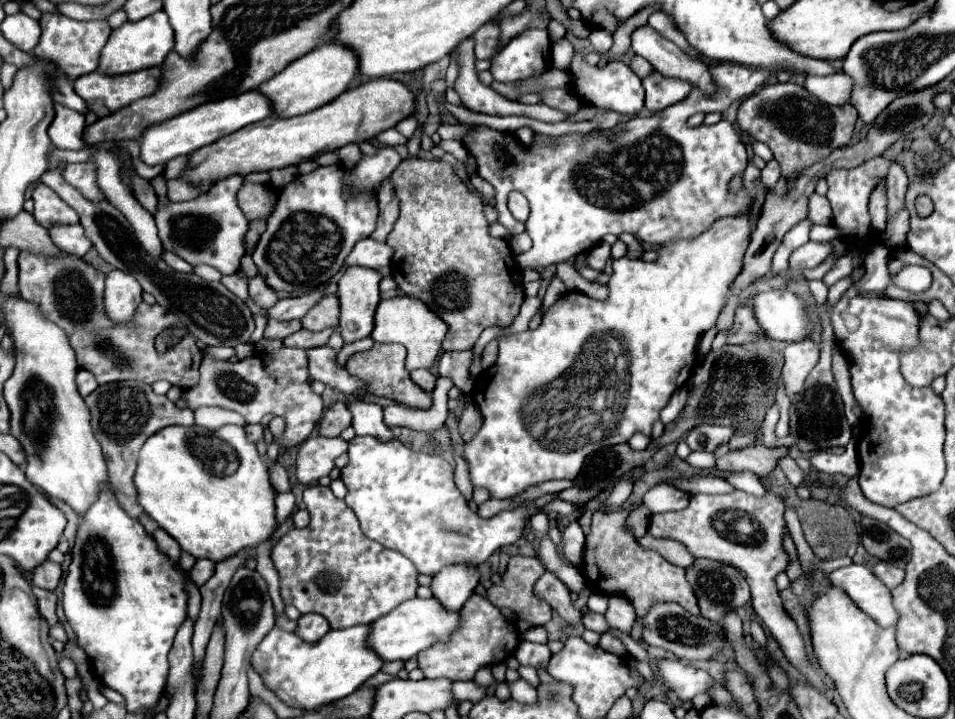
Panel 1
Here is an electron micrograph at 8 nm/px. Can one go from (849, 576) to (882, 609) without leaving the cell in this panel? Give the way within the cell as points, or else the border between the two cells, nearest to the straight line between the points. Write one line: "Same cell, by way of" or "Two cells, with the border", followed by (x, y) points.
Same cell, by way of (860, 594)

